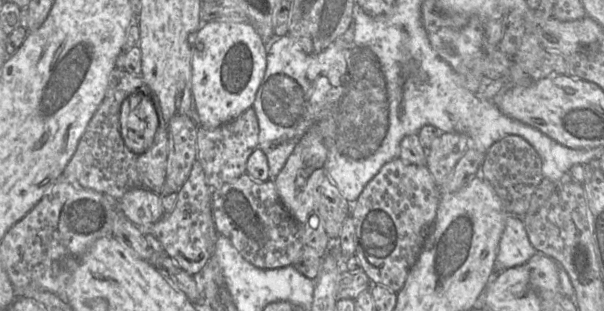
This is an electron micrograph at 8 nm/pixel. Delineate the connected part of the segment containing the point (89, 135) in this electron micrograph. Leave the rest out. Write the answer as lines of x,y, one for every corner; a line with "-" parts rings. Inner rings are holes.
115,67
110,74
105,96
90,119
60,178
79,187
109,195
117,200
133,188
143,188
159,193
166,179
167,127
168,122
161,114
158,98
145,84
141,75
132,75
124,69
-
135,93
141,93
149,98
159,117
159,126
153,144
142,154
136,154
129,150
120,133
121,104
128,96
135,95

